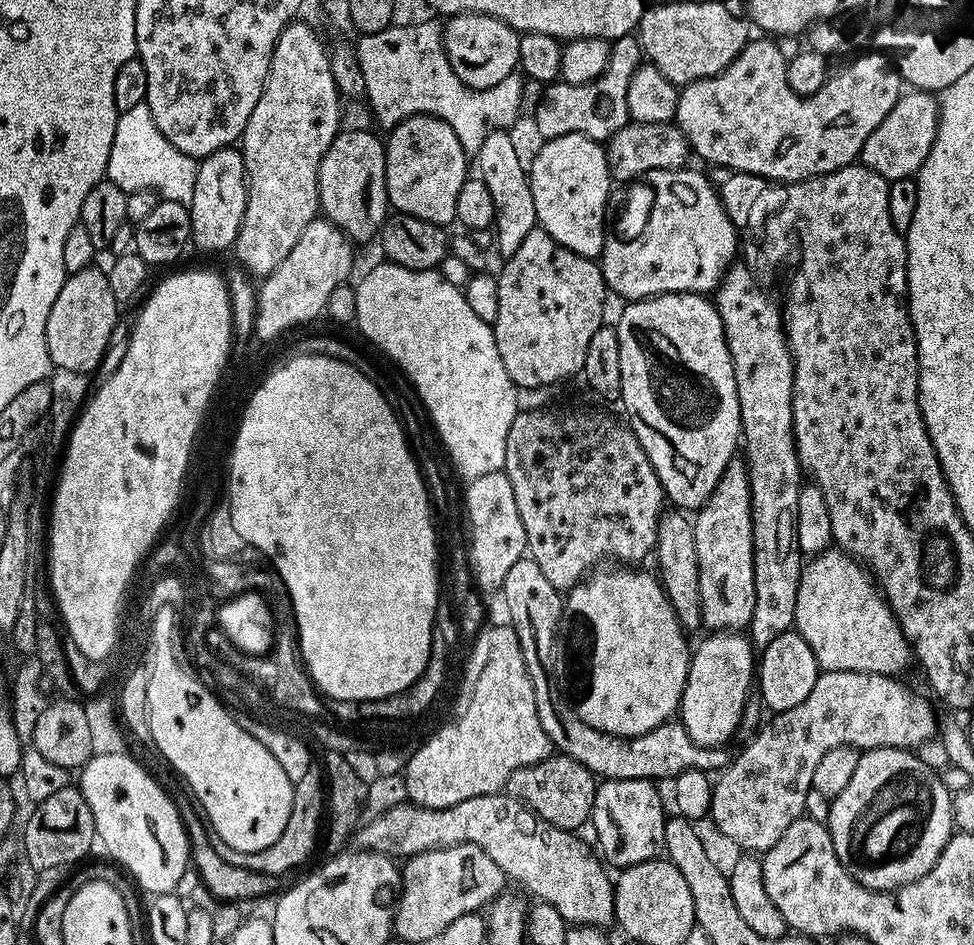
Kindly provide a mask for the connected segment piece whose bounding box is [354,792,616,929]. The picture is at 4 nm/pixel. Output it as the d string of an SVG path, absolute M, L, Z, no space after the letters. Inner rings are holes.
M504 792L482 794L478 798L466 798L466 802L458 802L449 808L419 808L414 803L405 802L368 819L365 819L354 833L354 844L357 849L380 852L383 856L393 858L407 858L435 848L449 848L455 844L473 844L486 850L486 854L490 854L490 859L503 870L509 881L520 880L521 886L526 891L533 892L537 901L548 903L558 910L568 926L589 924L595 928L607 929L608 923L611 925L616 919L614 880L611 875L608 877L604 873L605 865L594 851L593 845L579 840L576 837L579 835L575 831L559 828L546 822L535 812L526 808L520 800L515 800Z

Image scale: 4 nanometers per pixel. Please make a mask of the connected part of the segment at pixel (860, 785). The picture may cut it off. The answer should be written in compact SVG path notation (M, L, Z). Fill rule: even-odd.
M903 748L867 749L846 790L830 801L826 823L834 850L849 874L872 892L893 893L925 876L954 834L953 793L916 755Z

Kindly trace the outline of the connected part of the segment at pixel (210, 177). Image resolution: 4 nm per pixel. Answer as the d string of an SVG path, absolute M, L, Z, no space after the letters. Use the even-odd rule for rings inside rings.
M239 147L219 148L203 157L197 166L197 177L194 183L194 194L188 205L190 222L192 223L193 245L197 244L204 252L224 252L233 247L238 238L238 230L242 226L242 218L246 214L246 198L248 197L248 178L244 174L244 153Z

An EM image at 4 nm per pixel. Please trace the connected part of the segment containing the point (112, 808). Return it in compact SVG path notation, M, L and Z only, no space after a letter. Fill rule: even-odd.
M131 754L93 755L79 769L78 787L94 814L94 826L99 843L111 859L145 893L175 893L176 883L190 868L188 835L176 809L176 803L164 791L159 779L151 776Z

